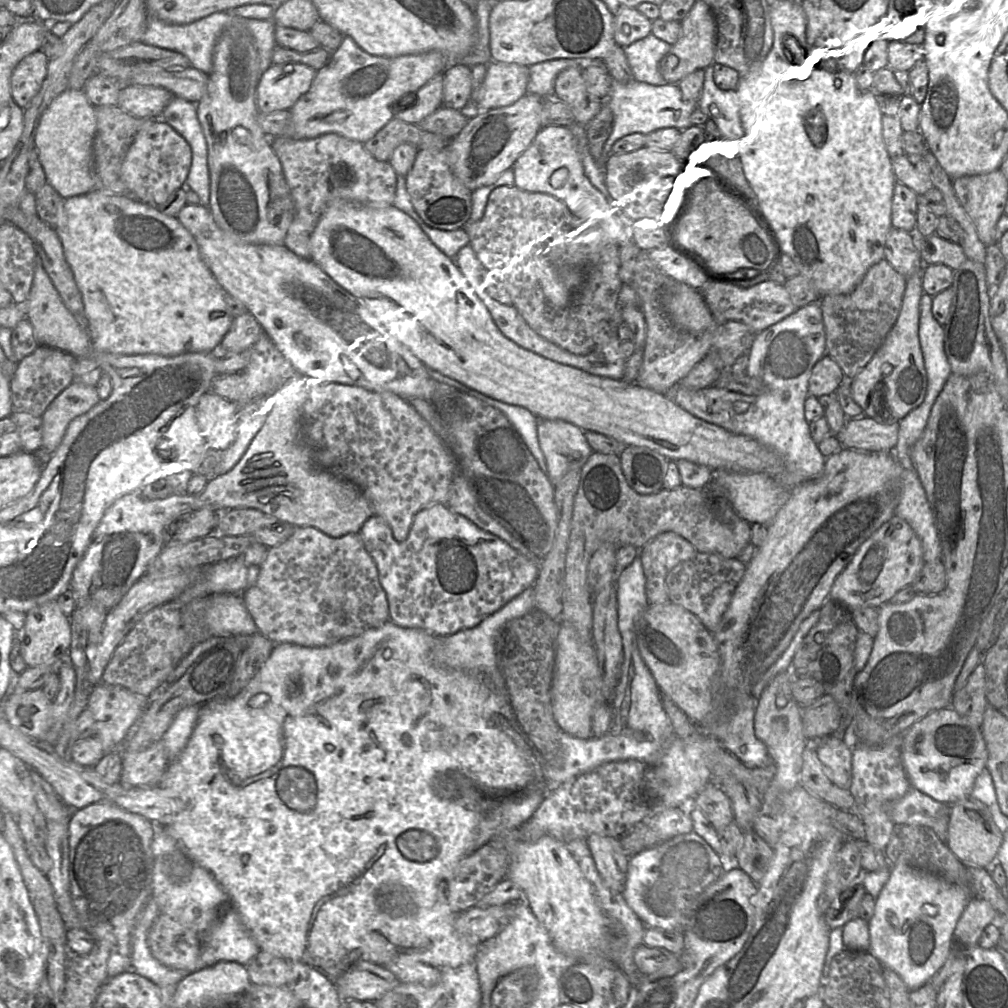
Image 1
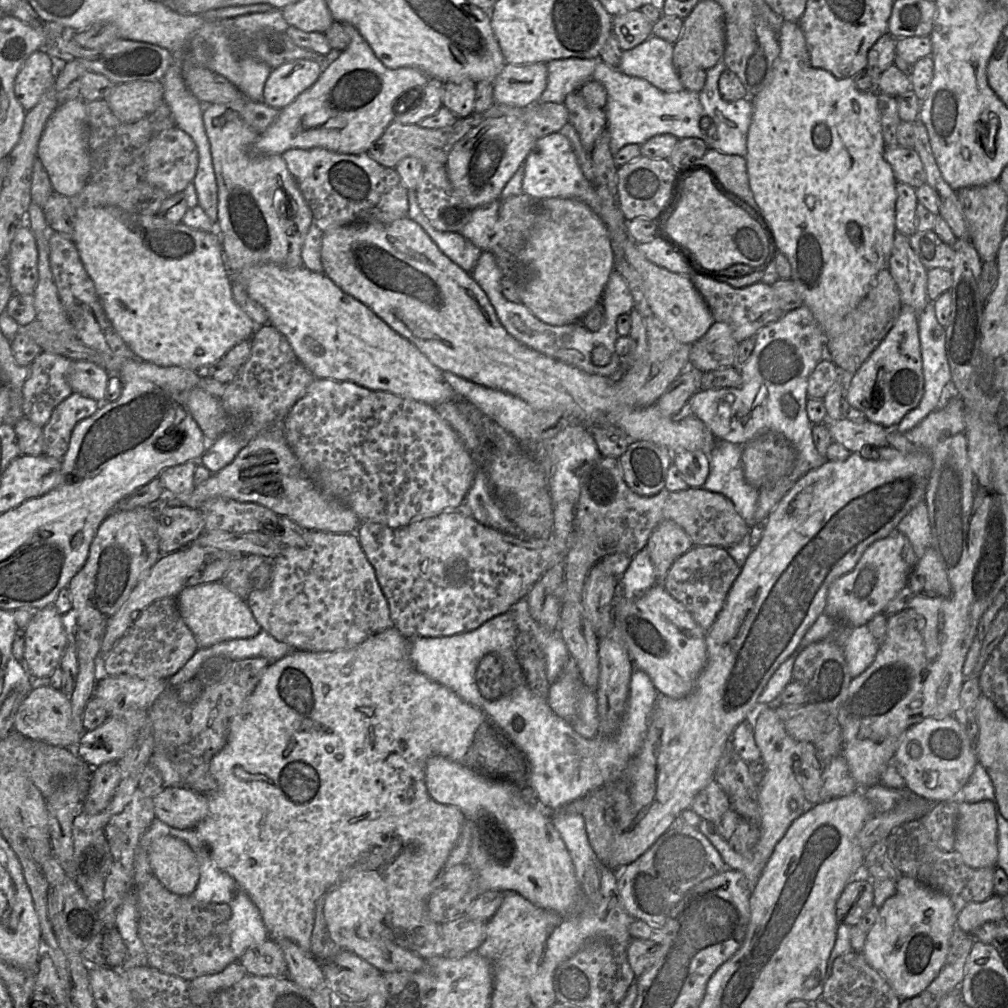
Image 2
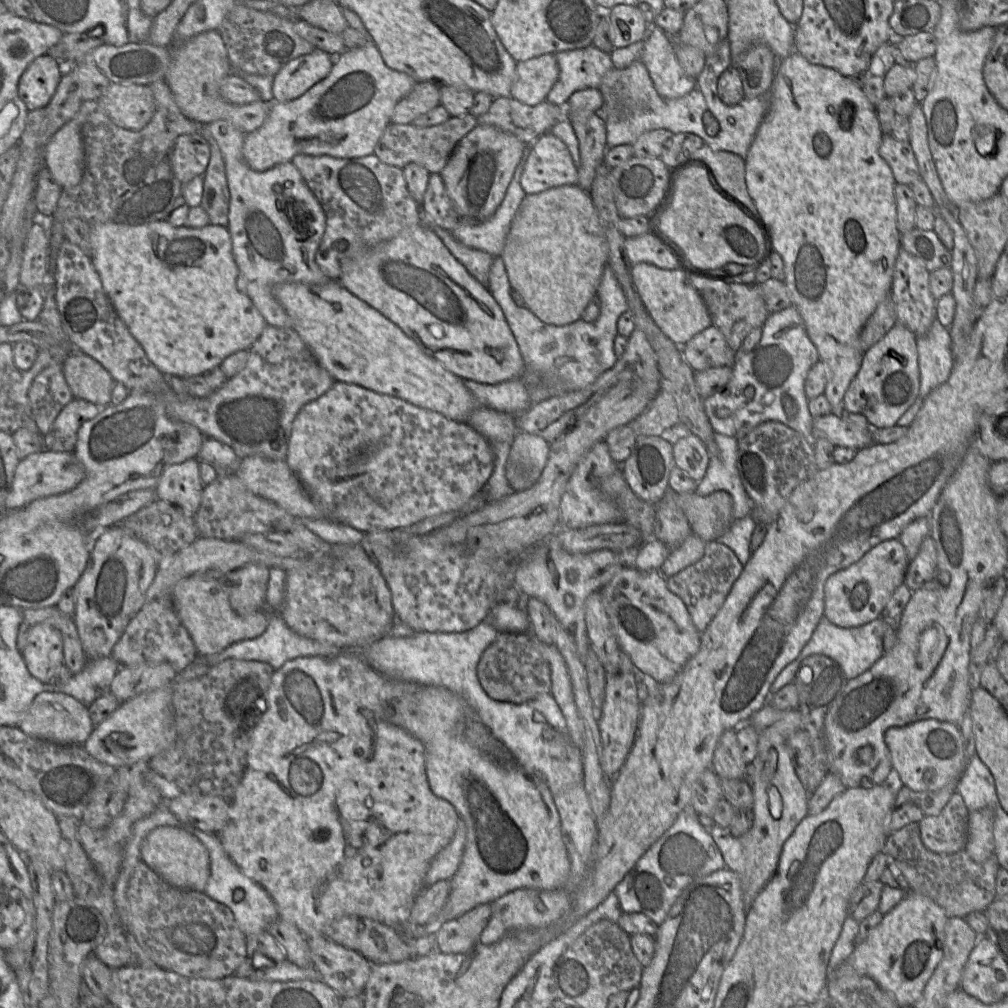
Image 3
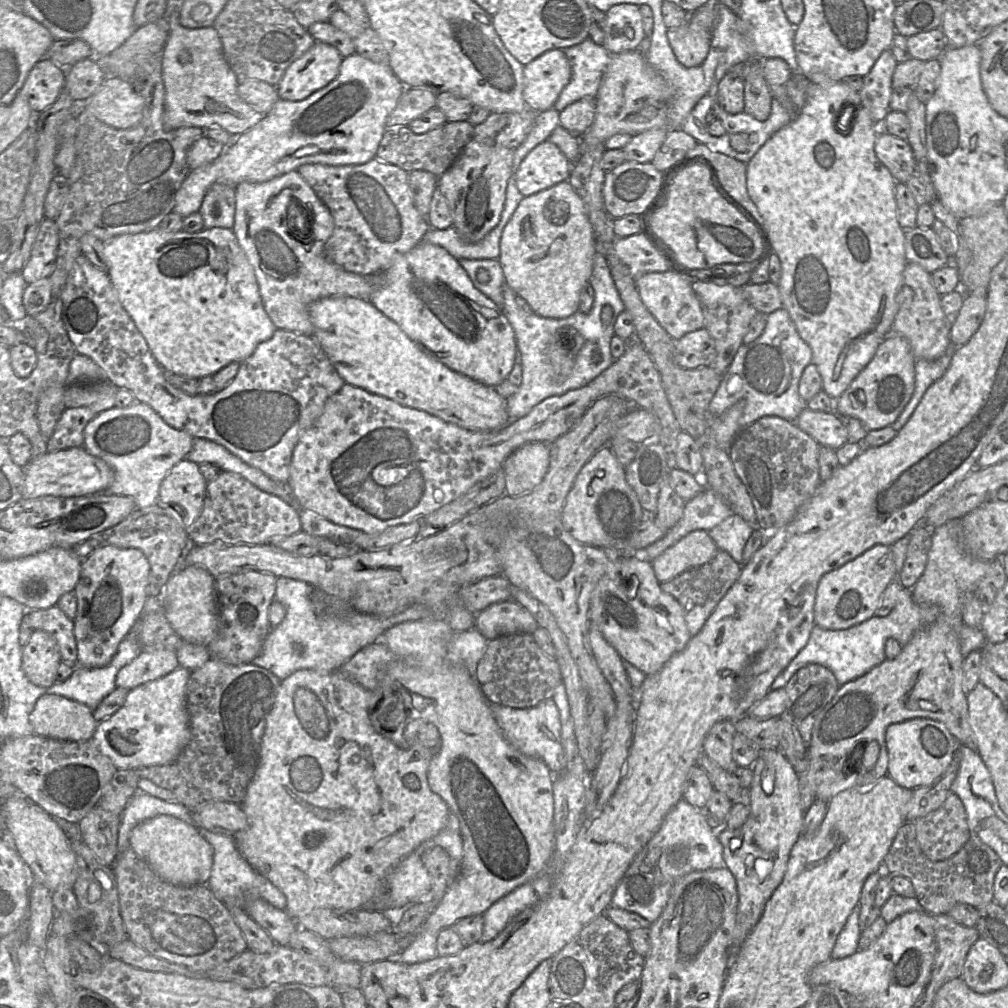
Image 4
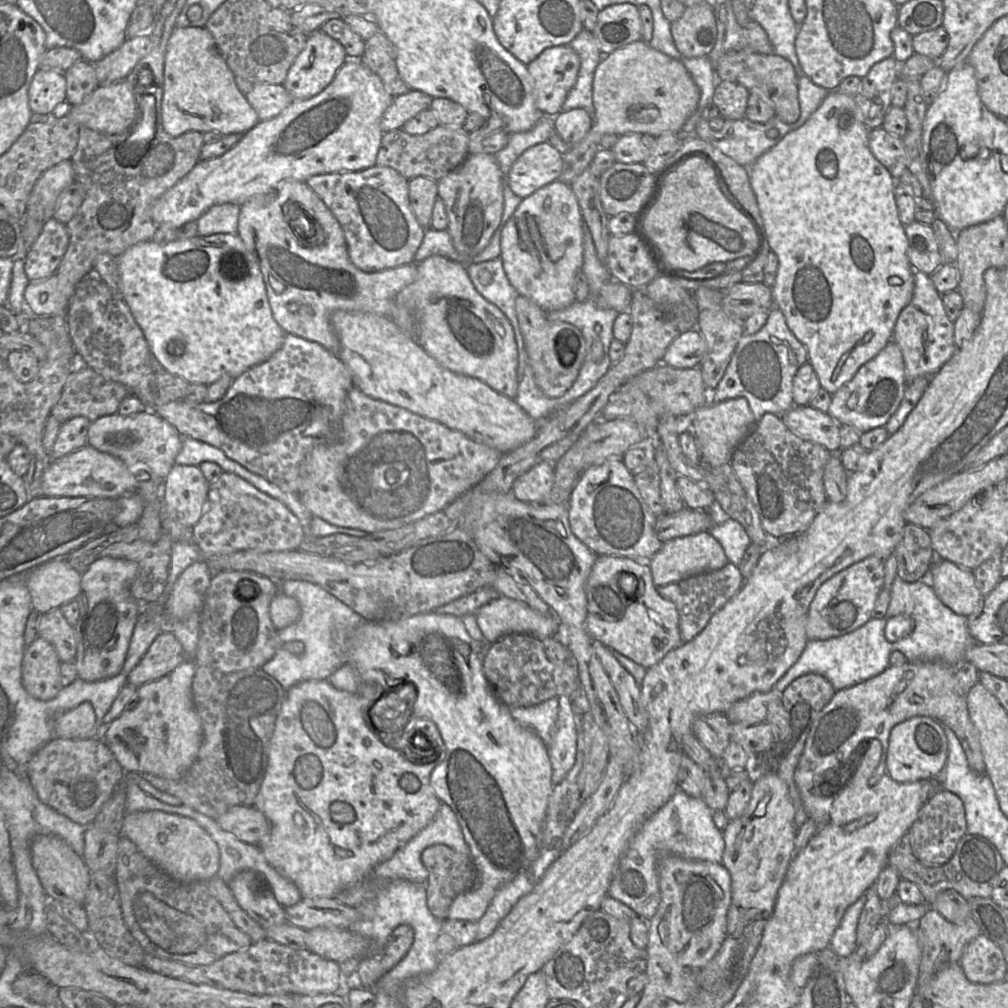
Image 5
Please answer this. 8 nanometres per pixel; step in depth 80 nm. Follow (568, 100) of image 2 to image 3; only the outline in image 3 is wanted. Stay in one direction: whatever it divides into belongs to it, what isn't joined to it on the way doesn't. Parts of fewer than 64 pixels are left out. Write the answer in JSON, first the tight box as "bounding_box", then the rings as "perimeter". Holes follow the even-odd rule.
{"bounding_box":[567,110,608,193],"perimeter":[[[572,110],[567,114],[579,144],[580,166],[576,185],[589,193],[596,169],[608,149],[605,119],[601,113],[583,110]]]}

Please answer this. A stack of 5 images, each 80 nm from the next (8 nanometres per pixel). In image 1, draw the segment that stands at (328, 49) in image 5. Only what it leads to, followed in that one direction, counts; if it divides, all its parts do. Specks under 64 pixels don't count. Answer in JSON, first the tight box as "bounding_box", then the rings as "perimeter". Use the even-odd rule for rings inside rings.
{"bounding_box":[256,63,317,112],"perimeter":[[[301,63],[272,64],[262,74],[256,90],[259,112],[290,110],[308,92],[317,71]]]}

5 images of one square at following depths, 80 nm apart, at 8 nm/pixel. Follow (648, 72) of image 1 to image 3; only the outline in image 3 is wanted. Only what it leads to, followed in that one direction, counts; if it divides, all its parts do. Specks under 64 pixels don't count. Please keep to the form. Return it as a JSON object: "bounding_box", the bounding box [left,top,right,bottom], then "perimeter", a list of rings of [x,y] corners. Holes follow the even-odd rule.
{"bounding_box":[610,25,696,98],"perimeter":[[[649,25],[647,37],[628,47],[613,49],[610,53],[612,64],[616,69],[624,69],[632,62],[640,60],[649,72],[656,91],[664,98],[680,98],[696,88],[696,80],[687,76],[680,66],[675,53],[672,37],[656,25]]]}

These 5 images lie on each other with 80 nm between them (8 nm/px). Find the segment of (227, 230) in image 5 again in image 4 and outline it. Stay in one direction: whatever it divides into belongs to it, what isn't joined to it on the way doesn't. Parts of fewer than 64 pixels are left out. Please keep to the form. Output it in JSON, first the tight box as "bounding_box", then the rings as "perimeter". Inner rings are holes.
{"bounding_box":[199,183,235,230],"perimeter":[[[215,183],[206,192],[199,213],[204,229],[227,228],[232,230],[235,216],[235,189]]]}

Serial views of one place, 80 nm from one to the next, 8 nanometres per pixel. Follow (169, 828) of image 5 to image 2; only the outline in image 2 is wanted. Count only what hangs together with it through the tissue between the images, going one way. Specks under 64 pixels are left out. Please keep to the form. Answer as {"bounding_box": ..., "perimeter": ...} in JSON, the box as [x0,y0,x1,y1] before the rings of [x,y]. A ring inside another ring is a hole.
{"bounding_box":[148,836,199,895],"perimeter":[[[163,836],[154,840],[148,850],[153,875],[169,891],[190,895],[199,881],[199,863],[193,850],[182,840]]]}

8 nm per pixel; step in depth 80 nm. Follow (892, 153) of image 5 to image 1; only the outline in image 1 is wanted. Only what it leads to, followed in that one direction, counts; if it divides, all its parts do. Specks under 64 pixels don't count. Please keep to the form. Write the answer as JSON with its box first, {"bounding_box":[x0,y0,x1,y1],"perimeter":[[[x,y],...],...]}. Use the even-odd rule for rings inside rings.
{"bounding_box":[891,154,934,195],"perimeter":[[[907,154],[891,159],[896,180],[917,195],[923,195],[934,187],[931,170],[923,155]]]}

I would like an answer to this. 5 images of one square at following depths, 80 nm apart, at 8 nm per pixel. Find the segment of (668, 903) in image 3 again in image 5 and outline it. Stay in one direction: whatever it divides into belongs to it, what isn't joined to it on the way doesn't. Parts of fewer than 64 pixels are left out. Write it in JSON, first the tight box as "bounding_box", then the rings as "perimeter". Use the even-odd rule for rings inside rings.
{"bounding_box":[608,789,725,920],"perimeter":[[[682,789],[643,823],[620,857],[608,895],[631,908],[644,920],[656,913],[661,900],[657,864],[661,856],[677,855],[685,859],[721,863],[725,842],[723,832],[713,821],[713,811],[702,797],[692,797]]]}

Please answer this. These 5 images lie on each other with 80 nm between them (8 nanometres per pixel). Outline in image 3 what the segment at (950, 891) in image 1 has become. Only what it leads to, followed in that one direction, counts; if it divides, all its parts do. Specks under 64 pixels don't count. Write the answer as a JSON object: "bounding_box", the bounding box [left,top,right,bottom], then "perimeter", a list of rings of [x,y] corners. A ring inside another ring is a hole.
{"bounding_box":[848,891,947,1006],"perimeter":[[[906,891],[904,898],[871,930],[868,937],[858,942],[848,961],[854,969],[874,979],[900,1006],[912,1006],[921,993],[943,956],[944,929],[947,915],[942,907],[927,896]]]}

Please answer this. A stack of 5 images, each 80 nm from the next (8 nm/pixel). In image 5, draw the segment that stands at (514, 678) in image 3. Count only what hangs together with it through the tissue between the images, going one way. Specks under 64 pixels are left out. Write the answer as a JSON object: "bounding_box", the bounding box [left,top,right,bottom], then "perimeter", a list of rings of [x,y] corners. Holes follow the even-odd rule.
{"bounding_box":[482,633,580,707],"perimeter":[[[511,633],[503,636],[498,641],[489,644],[486,655],[482,658],[484,675],[496,697],[506,706],[526,707],[541,703],[551,697],[566,695],[571,697],[580,687],[578,666],[574,657],[564,664],[555,664],[545,655],[541,640],[527,633]]]}

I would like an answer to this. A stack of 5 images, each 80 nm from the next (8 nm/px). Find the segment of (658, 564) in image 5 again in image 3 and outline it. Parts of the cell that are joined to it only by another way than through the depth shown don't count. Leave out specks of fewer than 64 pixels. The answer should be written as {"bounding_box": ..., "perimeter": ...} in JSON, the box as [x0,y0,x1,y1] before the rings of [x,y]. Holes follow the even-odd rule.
{"bounding_box":[660,533,706,578],"perimeter":[[[691,533],[679,546],[671,549],[660,573],[668,578],[698,562],[704,555],[706,542]]]}

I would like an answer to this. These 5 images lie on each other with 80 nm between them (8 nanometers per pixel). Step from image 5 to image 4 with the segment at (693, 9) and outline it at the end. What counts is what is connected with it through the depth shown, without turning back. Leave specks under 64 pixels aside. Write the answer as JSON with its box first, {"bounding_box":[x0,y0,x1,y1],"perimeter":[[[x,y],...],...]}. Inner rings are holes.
{"bounding_box":[667,19,711,68],"perimeter":[[[688,19],[679,27],[667,30],[669,44],[677,60],[687,68],[701,66],[707,57],[711,45],[711,33],[697,24],[692,24]]]}

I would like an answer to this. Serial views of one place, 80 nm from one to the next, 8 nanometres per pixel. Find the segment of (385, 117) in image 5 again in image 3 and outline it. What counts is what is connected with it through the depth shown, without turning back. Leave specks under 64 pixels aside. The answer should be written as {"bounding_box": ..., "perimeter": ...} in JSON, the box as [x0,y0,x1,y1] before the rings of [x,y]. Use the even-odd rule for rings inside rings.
{"bounding_box":[391,82,440,124],"perimeter":[[[435,82],[417,83],[394,108],[391,123],[411,124],[419,116],[439,106],[440,88]]]}

